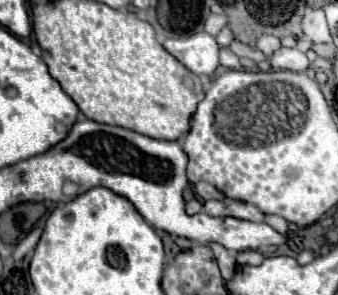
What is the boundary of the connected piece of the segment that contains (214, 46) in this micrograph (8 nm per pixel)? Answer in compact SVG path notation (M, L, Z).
M205 31L189 37L171 37L163 47L195 75L213 75L219 67L219 43Z

